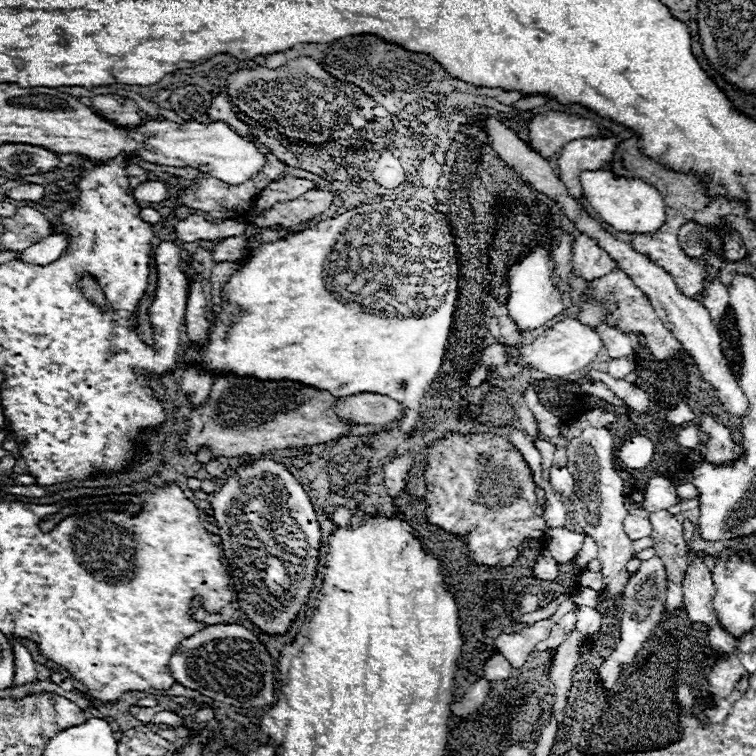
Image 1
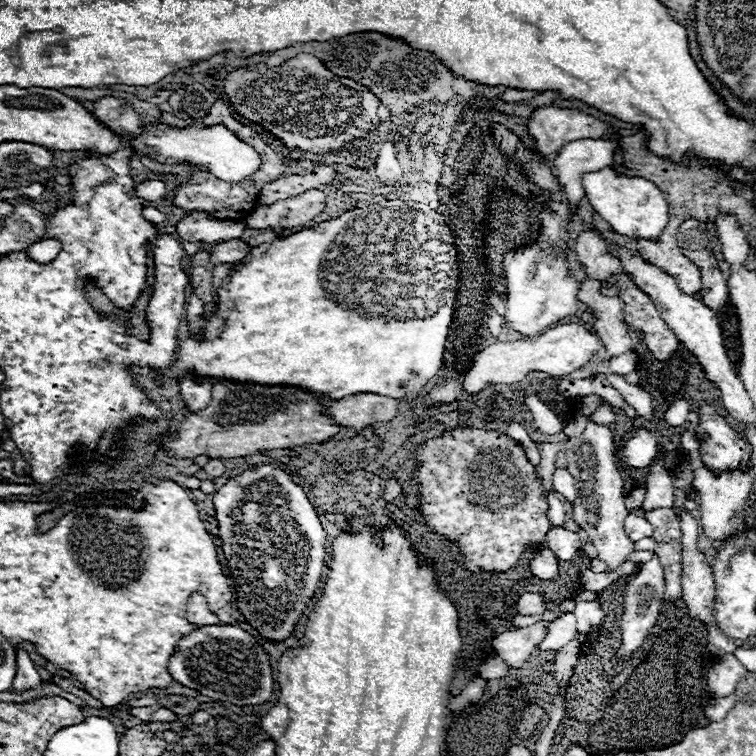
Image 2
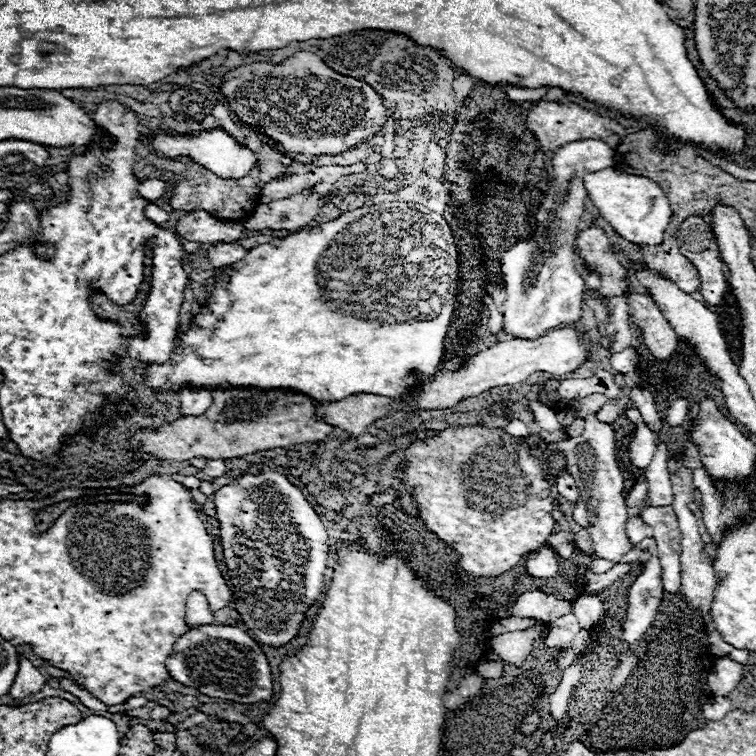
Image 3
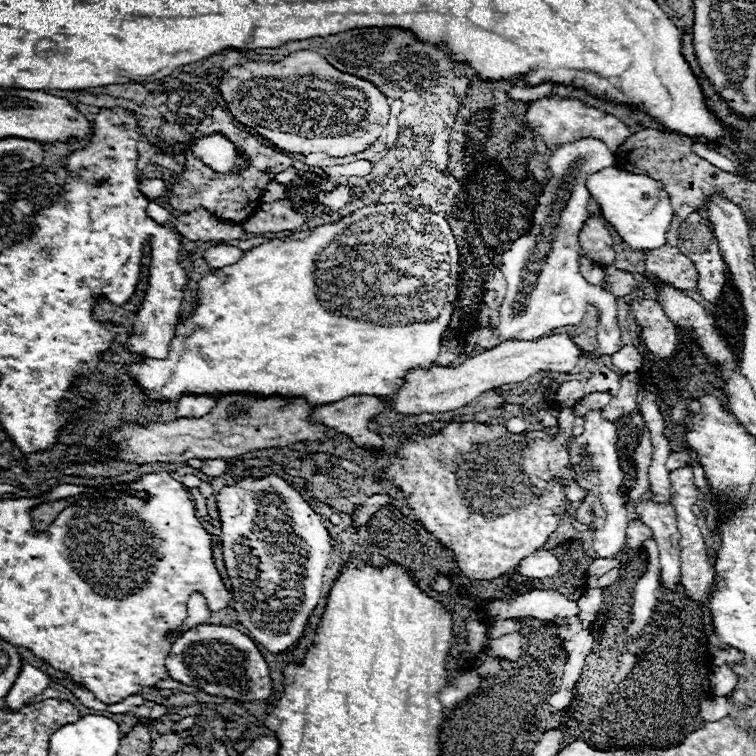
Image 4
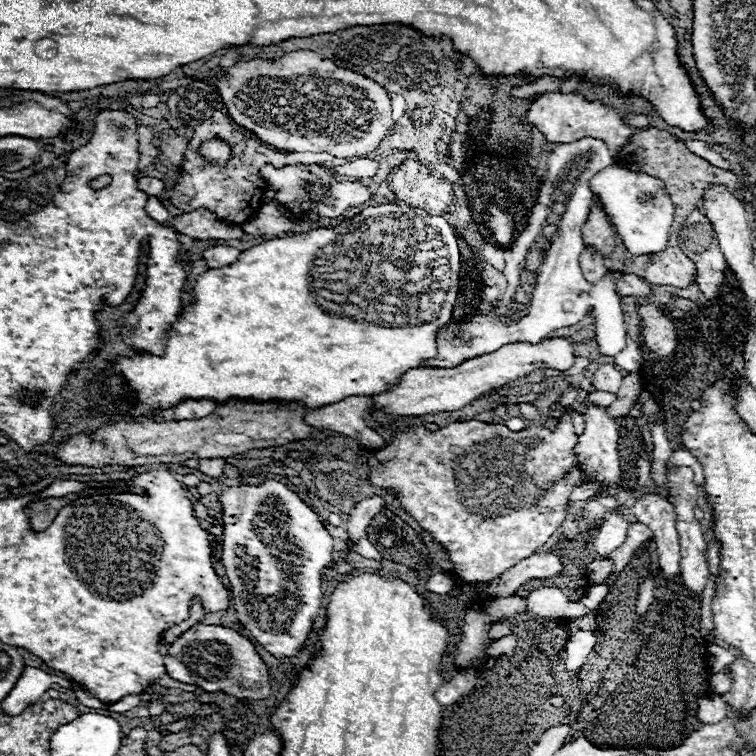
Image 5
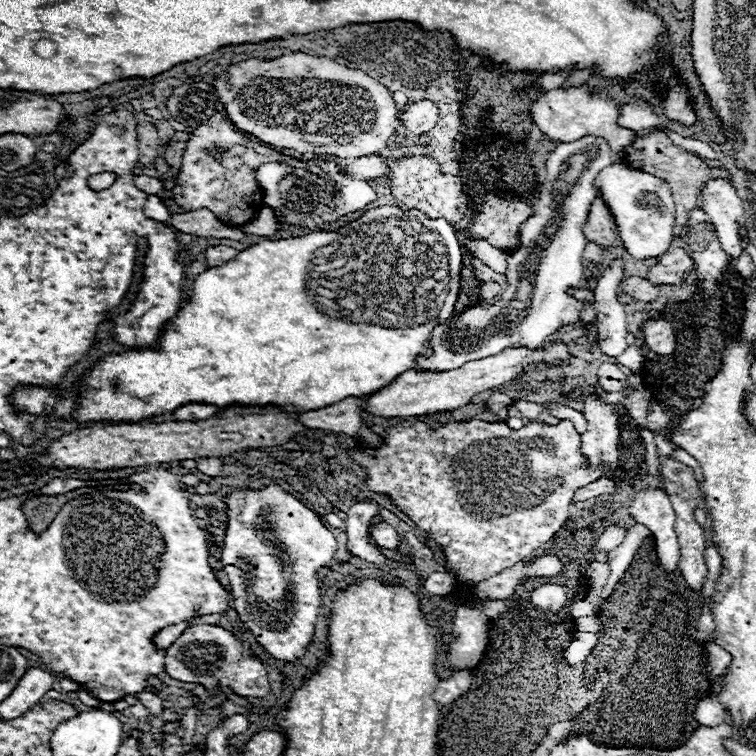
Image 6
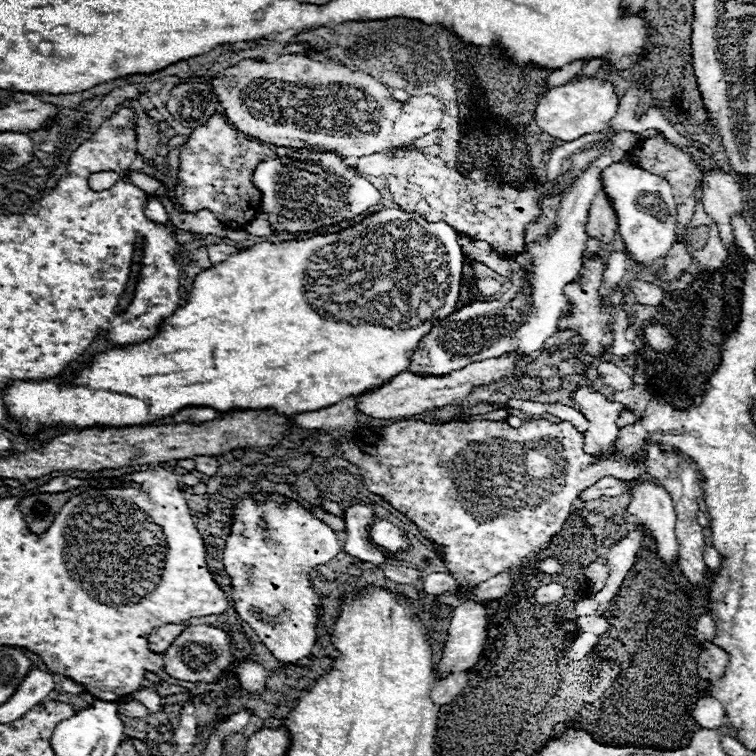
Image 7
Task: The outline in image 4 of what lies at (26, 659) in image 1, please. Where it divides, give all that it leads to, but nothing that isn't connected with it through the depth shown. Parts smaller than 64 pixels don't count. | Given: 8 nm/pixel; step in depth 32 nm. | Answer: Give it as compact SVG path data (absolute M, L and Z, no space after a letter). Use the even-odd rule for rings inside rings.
M24 662L20 676L14 682L14 688L6 696L6 708L12 712L20 710L22 706L26 706L30 702L30 698L42 694L50 686L50 682L52 682L52 678L48 674L44 674L42 670Z

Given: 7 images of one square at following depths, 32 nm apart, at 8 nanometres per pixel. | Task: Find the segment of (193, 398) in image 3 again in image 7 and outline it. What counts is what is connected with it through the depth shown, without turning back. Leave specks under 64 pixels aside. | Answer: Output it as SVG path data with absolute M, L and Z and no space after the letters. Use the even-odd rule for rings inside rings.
M184 408L174 416L176 424L182 422L190 422L190 424L200 424L200 422L208 422L218 418L218 414L212 408Z

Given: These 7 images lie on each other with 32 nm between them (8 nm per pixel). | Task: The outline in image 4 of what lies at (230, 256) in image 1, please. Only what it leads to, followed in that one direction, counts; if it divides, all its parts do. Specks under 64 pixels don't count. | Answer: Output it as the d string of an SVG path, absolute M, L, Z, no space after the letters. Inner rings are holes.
M218 244L212 246L204 252L206 262L210 264L210 268L222 268L226 264L234 264L236 260L240 260L244 254L244 250L236 248L236 246L228 246L228 244Z

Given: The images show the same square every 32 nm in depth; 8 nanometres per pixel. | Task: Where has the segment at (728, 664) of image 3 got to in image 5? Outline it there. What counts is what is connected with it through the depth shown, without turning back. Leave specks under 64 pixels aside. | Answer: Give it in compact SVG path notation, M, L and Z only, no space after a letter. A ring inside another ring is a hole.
M728 670L710 676L710 684L712 684L714 694L724 694L724 692L728 692L728 690L730 690L730 674L728 674Z

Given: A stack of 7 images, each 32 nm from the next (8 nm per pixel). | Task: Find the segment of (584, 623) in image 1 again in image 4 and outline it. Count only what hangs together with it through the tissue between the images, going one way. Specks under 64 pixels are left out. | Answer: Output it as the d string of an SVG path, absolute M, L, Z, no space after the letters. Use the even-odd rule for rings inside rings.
M592 588L586 590L586 594L578 600L580 610L580 620L596 620L600 614L600 606L602 606L602 598L604 598L604 588Z

